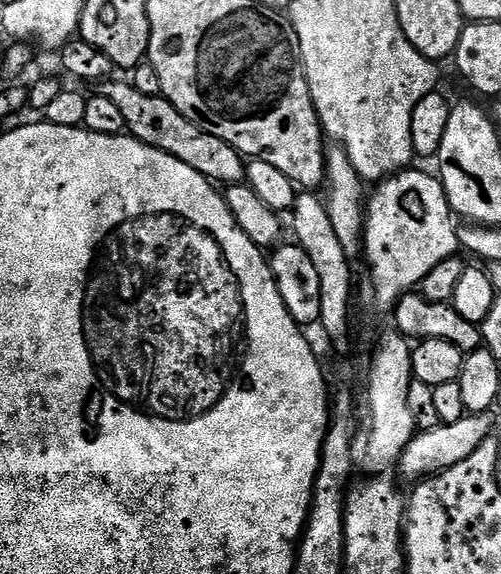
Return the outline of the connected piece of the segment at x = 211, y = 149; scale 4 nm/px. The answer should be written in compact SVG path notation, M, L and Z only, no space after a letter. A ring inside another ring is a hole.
M130 81L114 82L101 84L100 94L108 97L108 101L113 101L120 109L126 122L126 131L133 138L176 157L176 161L184 161L184 165L196 169L196 173L215 185L242 185L247 182L247 160L235 147L228 145L228 141L220 141L220 137L204 133L200 125L192 125L192 121L188 121L188 117L184 117L184 113L180 113L180 109L176 109L176 105L172 105L162 95L140 93L140 89L136 89Z

